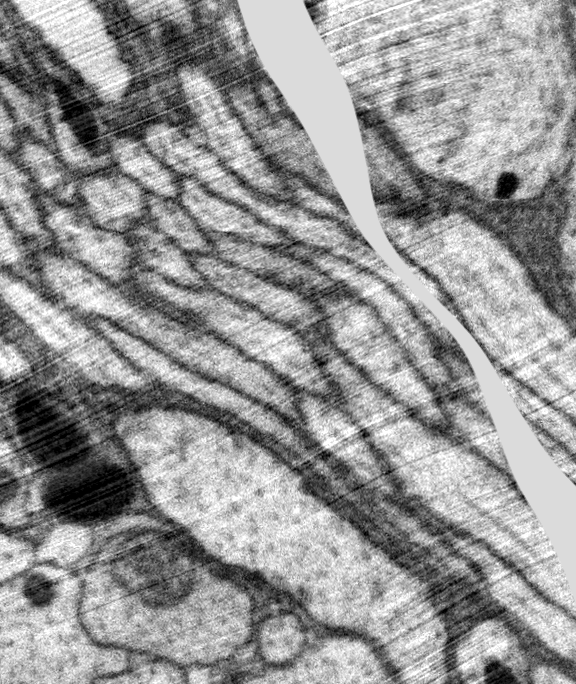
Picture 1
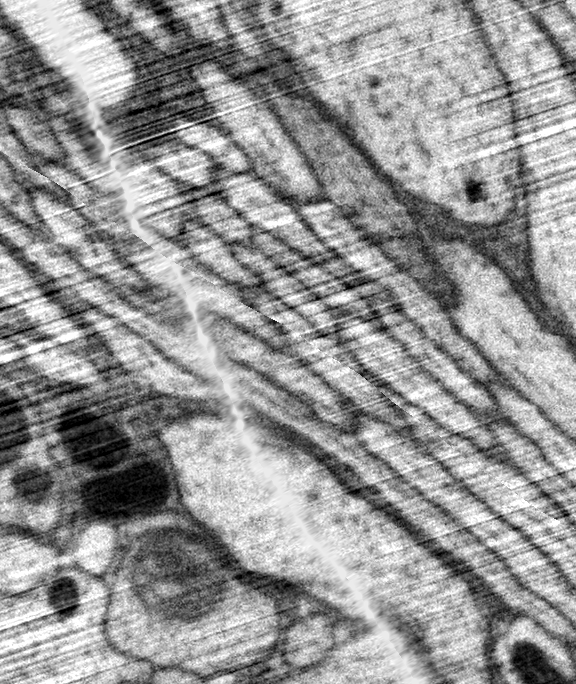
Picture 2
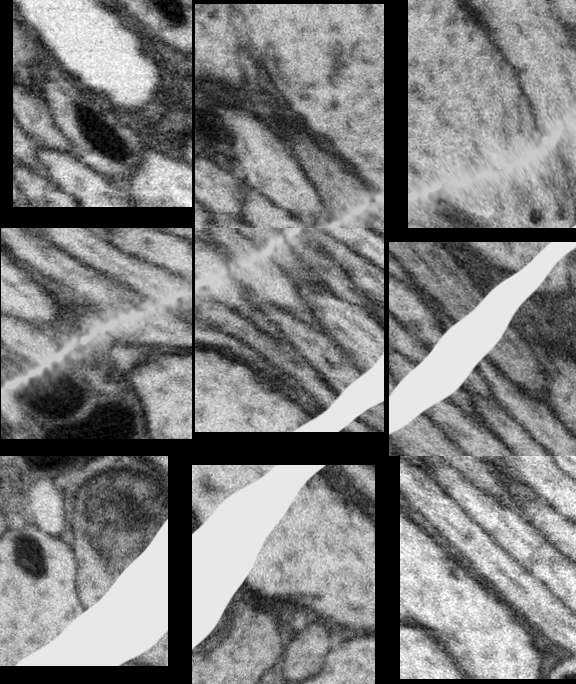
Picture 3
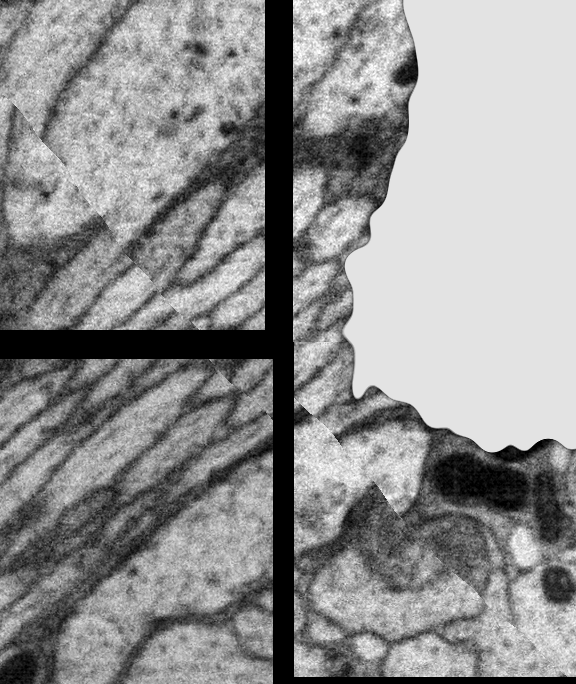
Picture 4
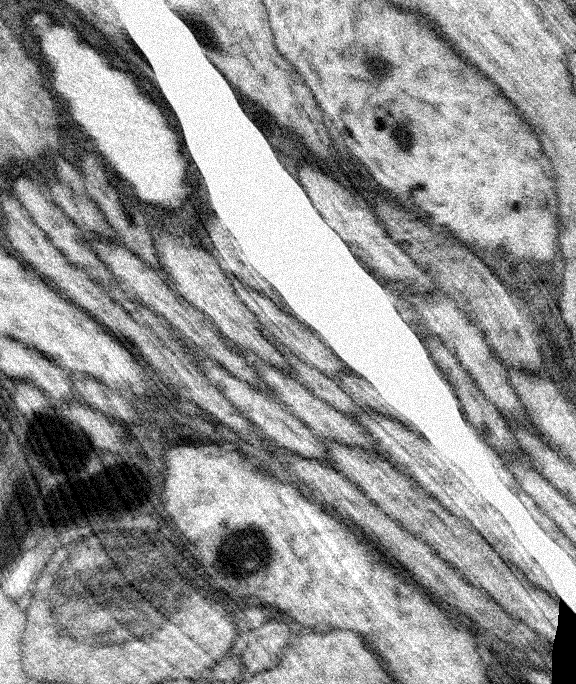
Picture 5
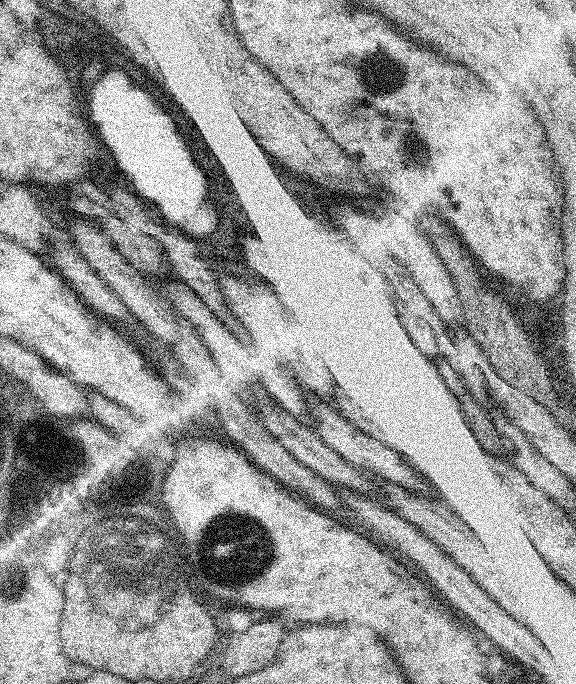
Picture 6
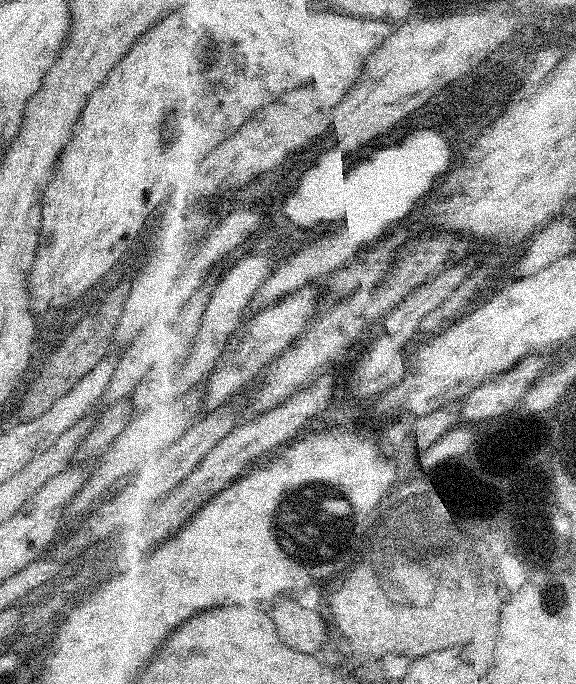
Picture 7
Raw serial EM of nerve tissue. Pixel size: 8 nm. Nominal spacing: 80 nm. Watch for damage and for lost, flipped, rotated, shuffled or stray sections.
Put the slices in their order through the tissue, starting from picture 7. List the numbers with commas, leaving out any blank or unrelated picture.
7, 6, 5, 4, 3, 2, 1

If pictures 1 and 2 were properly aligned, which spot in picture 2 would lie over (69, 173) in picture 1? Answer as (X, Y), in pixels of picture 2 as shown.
(75, 173)

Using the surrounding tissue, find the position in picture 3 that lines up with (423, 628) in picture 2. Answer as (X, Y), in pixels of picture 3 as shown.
(464, 648)

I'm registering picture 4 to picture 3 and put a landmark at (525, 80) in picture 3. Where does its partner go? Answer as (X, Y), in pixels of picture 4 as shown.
(41, 105)

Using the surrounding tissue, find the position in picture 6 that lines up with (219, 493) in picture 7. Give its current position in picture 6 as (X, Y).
(330, 521)

